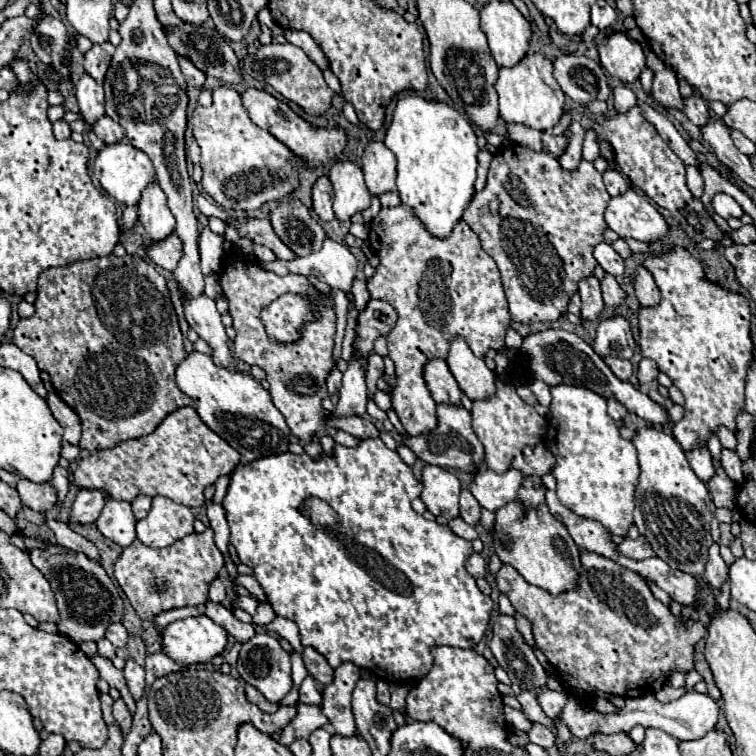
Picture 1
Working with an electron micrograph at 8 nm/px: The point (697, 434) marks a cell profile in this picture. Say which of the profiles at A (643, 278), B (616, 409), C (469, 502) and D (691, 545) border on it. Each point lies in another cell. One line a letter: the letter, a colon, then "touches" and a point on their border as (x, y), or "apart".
A: touches (657, 287)
B: apart
C: apart
D: touches (679, 443)

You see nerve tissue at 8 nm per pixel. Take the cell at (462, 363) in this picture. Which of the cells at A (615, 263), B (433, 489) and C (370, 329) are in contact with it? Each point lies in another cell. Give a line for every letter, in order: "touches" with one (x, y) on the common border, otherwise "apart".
A: apart
B: apart
C: apart

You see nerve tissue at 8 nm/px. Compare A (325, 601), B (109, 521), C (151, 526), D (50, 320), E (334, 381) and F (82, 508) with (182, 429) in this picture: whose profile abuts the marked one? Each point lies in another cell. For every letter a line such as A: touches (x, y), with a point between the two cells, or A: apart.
A: touches (234, 469)
B: touches (120, 499)
C: touches (172, 500)
D: touches (143, 435)
E: apart
F: touches (98, 488)

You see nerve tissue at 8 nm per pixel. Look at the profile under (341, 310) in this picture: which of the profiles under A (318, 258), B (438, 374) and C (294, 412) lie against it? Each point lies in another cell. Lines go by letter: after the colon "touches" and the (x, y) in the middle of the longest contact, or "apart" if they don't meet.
A: touches (340, 289)
B: apart
C: touches (335, 331)

